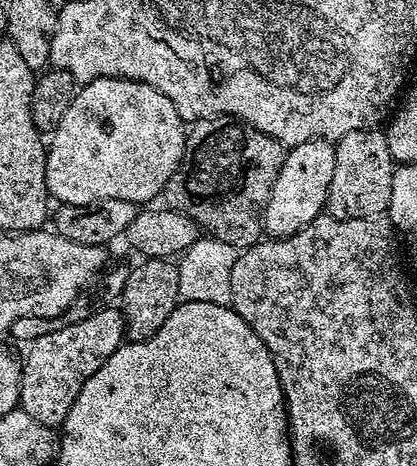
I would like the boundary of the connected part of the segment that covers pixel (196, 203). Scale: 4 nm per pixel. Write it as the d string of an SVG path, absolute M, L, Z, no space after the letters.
M232 117L198 119L188 128L181 164L165 186L164 206L171 211L182 211L208 238L227 241L227 245L238 249L254 247L263 235L265 206L275 177L279 177L279 169L283 169L286 150L285 144L275 137Z

